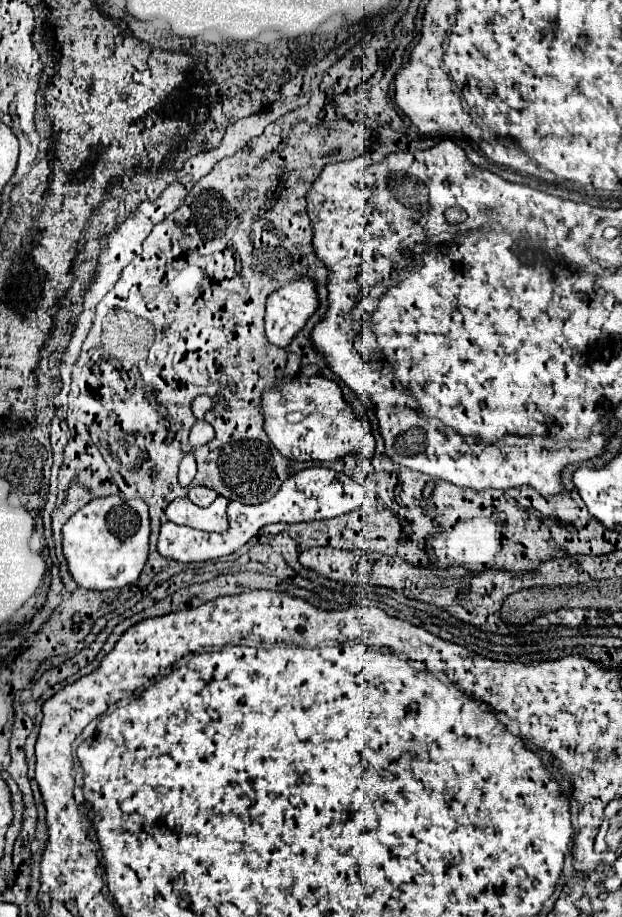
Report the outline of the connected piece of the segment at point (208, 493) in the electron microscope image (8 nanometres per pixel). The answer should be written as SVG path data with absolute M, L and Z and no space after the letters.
M200 486L200 488L190 488L188 492L188 498L196 504L196 506L210 506L214 500L216 500L216 492L206 488L206 486Z

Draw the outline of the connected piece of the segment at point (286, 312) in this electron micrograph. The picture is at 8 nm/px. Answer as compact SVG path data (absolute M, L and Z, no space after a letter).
M310 278L286 284L268 296L266 304L266 338L278 348L286 348L314 314L318 296Z

